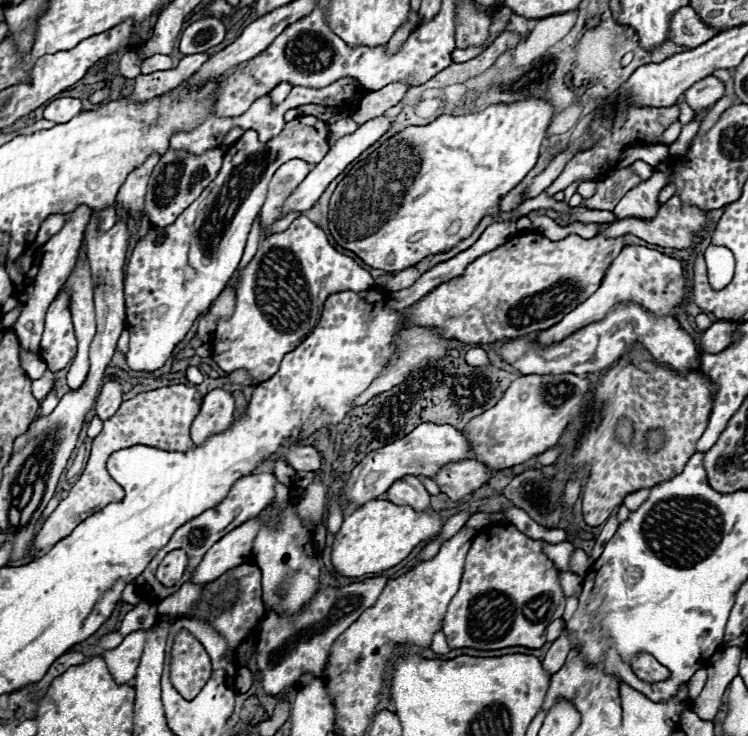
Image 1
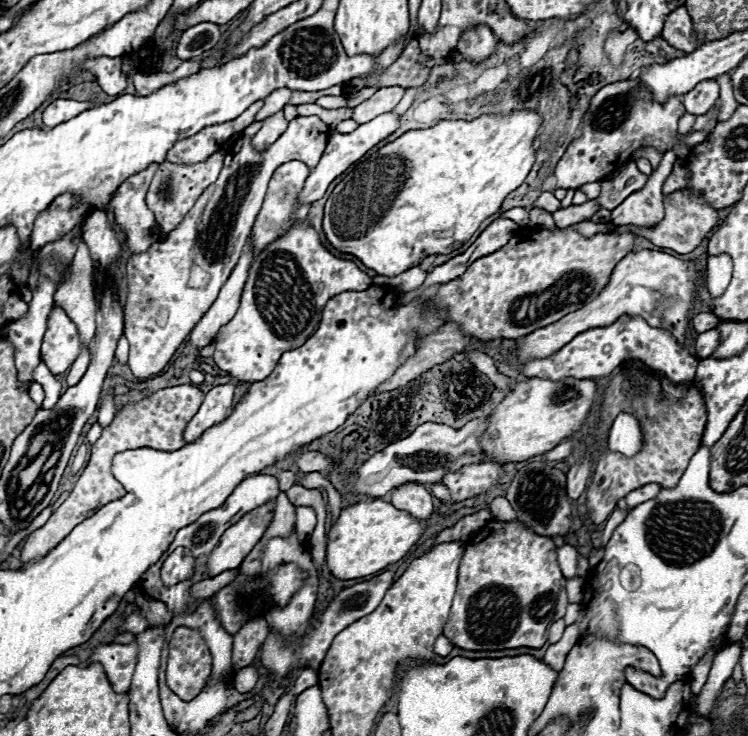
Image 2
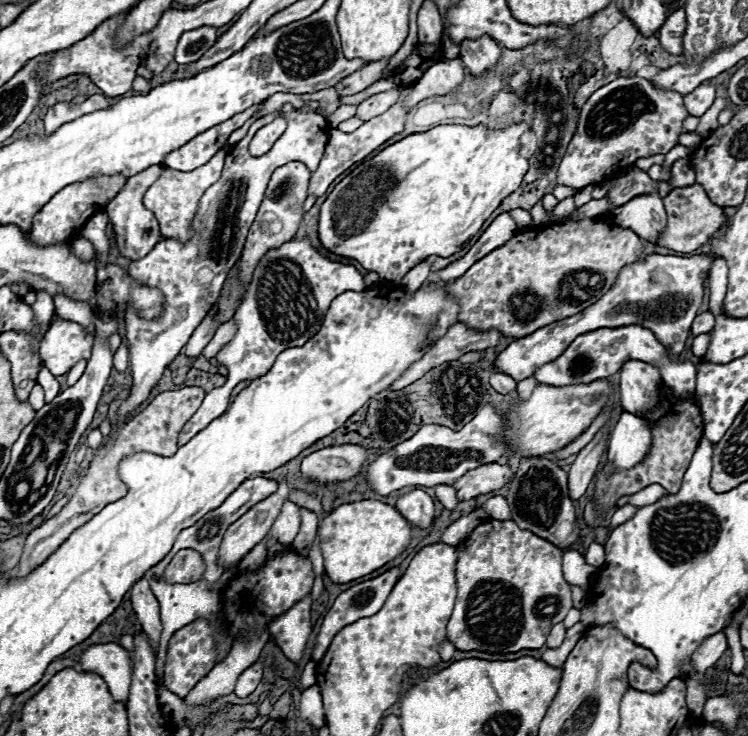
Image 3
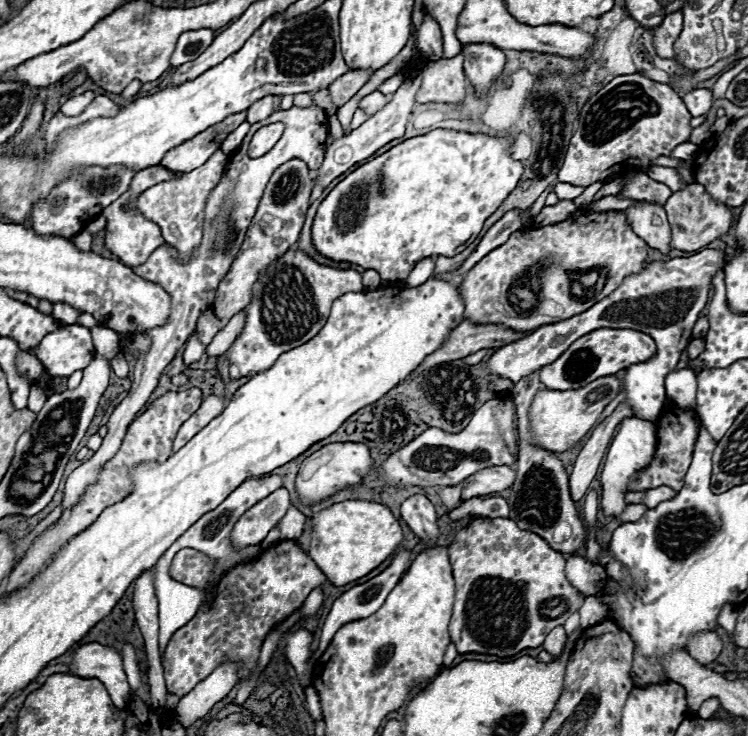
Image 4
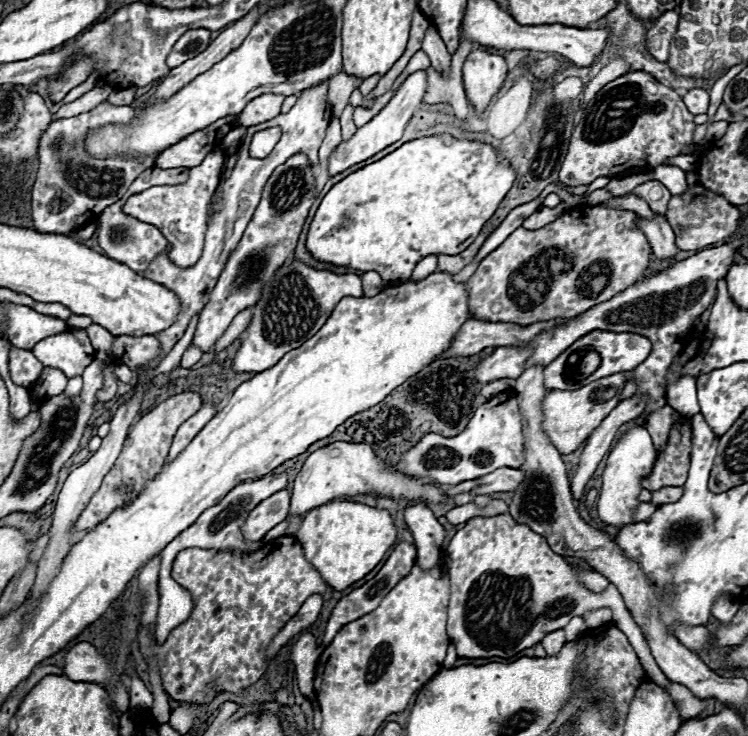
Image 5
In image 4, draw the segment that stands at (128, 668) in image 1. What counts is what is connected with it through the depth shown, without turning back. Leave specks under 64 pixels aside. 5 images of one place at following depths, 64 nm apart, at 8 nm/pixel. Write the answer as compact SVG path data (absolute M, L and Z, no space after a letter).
M96 642L82 644L72 654L70 674L80 676L80 678L98 678L106 686L114 706L118 710L128 708L130 686L126 684L122 658L114 648L108 648Z

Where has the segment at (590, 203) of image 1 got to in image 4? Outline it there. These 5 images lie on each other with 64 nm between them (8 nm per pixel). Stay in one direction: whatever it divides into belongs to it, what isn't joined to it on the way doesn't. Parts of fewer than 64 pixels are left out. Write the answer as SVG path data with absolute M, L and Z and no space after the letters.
M640 172L636 178L632 178L624 186L624 190L618 194L618 198L634 198L634 200L640 200L640 202L664 206L664 200L668 200L670 194L672 194L672 190L666 184L654 182L644 172Z

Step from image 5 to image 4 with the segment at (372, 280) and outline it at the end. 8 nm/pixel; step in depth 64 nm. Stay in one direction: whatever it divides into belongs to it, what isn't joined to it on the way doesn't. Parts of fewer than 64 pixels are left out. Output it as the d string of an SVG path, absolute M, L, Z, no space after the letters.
M366 270L362 274L362 282L364 282L364 290L366 292L374 292L376 288L382 286L382 280L380 280L380 276L374 270Z

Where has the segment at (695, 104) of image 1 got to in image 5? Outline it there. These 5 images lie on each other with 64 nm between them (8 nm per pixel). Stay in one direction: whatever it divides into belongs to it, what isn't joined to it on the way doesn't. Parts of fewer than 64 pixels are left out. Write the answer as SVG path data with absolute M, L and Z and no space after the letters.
M694 88L694 90L688 90L684 94L684 104L688 106L688 110L696 116L696 114L706 114L708 110L708 92L702 90L702 88Z

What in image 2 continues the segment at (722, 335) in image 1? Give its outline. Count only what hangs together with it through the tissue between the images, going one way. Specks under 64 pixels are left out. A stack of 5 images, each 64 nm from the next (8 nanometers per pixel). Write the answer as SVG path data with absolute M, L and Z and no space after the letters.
M712 328L712 330L708 330L708 332L698 334L698 338L696 338L696 346L694 346L694 348L696 348L696 356L698 356L698 358L710 356L710 354L716 350L718 340L720 340L720 332L718 332L718 328Z

